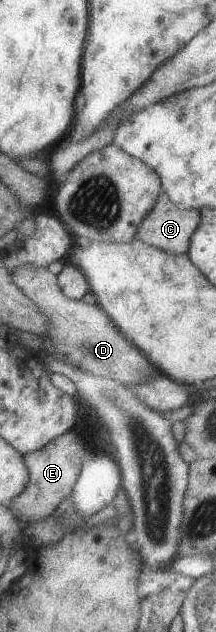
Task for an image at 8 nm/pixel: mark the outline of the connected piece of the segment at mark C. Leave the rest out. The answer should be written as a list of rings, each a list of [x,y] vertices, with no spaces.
[[[163,191],[151,213],[142,221],[136,238],[170,254],[187,255],[200,220],[200,210],[181,209]]]

